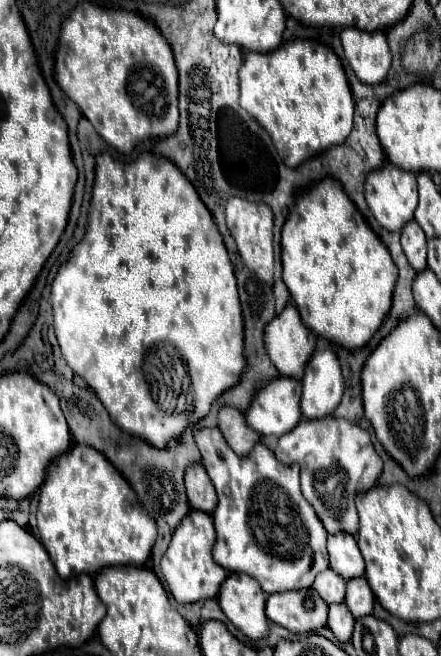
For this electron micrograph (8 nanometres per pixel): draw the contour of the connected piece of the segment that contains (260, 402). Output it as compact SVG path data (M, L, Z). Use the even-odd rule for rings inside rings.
M278 377L270 381L252 399L246 413L248 425L260 435L280 437L286 431L292 431L294 425L302 419L300 395L302 385L298 379Z

